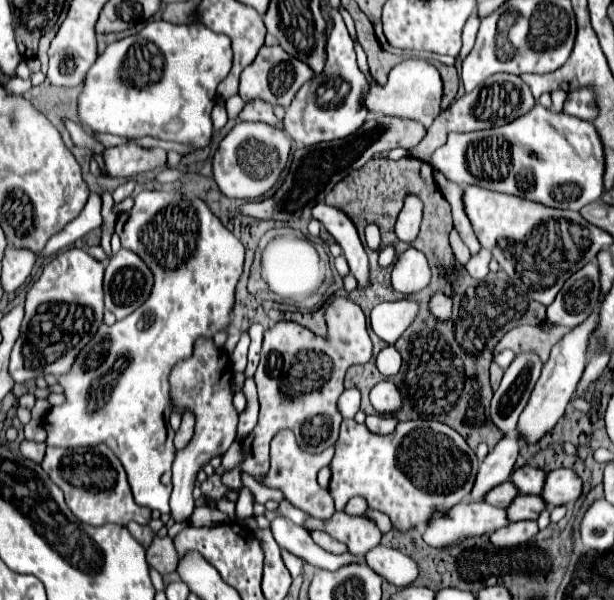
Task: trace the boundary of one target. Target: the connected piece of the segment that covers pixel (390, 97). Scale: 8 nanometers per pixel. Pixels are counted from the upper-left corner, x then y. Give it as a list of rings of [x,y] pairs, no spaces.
[[[358,41],[354,42],[354,50],[361,71],[369,77],[369,83],[371,83],[371,91],[369,91],[369,97],[365,99],[365,107],[367,107],[371,113],[383,113],[383,115],[395,115],[395,117],[419,121],[421,125],[425,125],[425,129],[429,129],[431,123],[433,123],[433,119],[441,113],[443,81],[441,81],[439,71],[437,71],[431,63],[427,63],[427,61],[423,61],[423,59],[407,59],[407,61],[401,61],[401,63],[391,71],[391,77],[389,77],[387,85],[381,87],[381,85],[377,85],[377,83],[373,81],[373,77],[369,75],[369,67],[367,67],[367,63],[365,63],[365,55],[363,55],[363,49],[361,49],[361,45]]]

